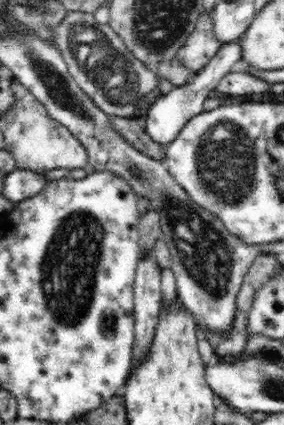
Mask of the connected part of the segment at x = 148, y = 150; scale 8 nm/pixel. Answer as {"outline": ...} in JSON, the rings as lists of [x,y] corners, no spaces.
{"outline":[[[111,117],[112,126],[114,130],[120,133],[130,145],[138,149],[138,151],[144,153],[148,157],[153,157],[159,162],[164,162],[165,148],[158,145],[147,133],[144,128],[138,125],[134,117],[122,118]]]}

